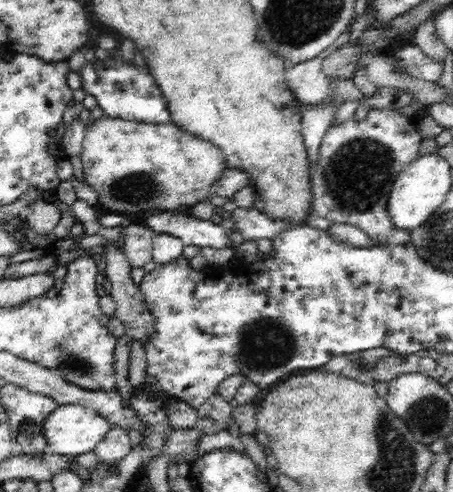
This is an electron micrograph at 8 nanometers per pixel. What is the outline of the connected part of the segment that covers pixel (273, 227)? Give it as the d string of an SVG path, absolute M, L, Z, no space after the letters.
M236 208L227 216L236 221L237 230L244 237L244 240L273 240L277 233L290 228L285 222L269 218L257 208Z

